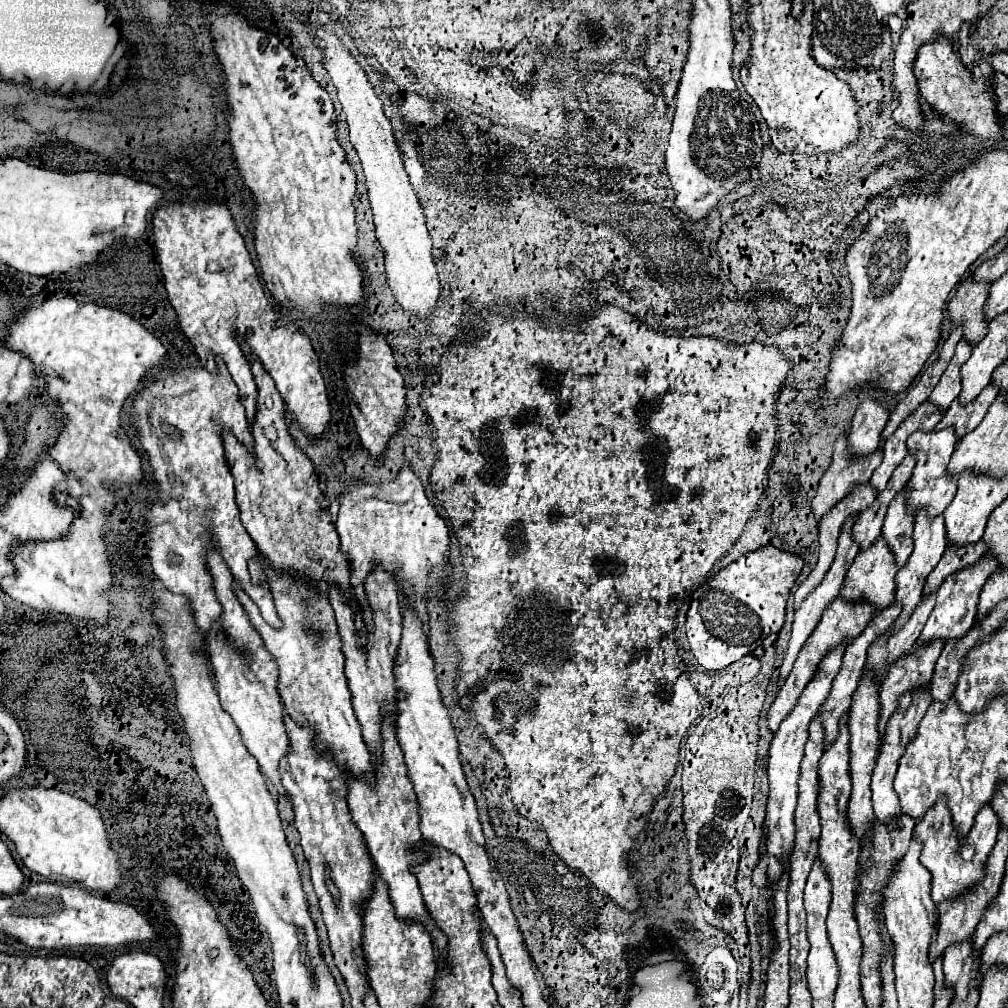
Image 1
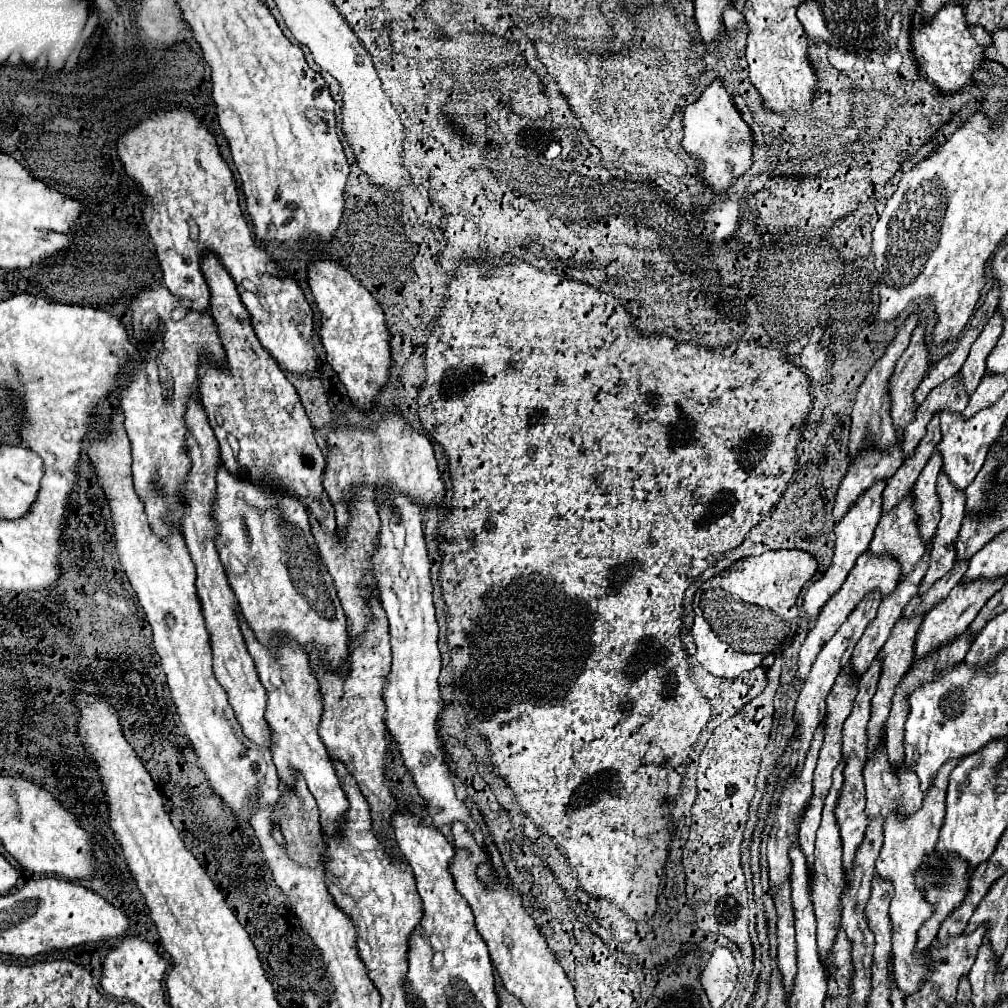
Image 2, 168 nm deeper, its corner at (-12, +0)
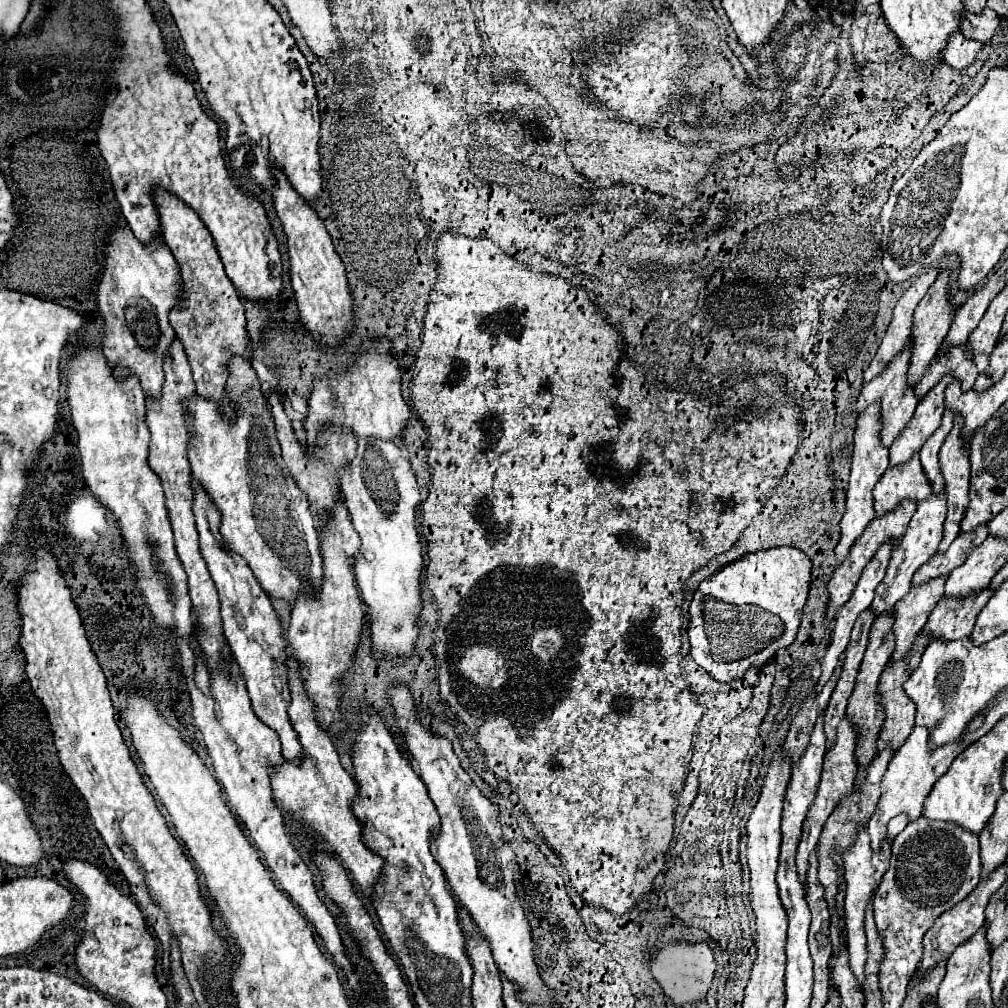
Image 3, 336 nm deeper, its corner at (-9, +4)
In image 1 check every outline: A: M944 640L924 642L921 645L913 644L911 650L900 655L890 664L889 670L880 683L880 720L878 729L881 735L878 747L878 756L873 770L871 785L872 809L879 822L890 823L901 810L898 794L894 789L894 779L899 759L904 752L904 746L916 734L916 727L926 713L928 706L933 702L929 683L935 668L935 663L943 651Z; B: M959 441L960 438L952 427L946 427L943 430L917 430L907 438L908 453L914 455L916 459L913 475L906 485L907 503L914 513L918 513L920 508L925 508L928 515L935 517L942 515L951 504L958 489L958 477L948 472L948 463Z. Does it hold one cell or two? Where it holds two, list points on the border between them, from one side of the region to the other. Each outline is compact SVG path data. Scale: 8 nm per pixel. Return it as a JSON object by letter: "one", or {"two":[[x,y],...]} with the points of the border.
{"A":{"two":[[928,686],[915,686],[903,692],[897,698],[895,709],[886,720],[881,736]]},"B":"one"}

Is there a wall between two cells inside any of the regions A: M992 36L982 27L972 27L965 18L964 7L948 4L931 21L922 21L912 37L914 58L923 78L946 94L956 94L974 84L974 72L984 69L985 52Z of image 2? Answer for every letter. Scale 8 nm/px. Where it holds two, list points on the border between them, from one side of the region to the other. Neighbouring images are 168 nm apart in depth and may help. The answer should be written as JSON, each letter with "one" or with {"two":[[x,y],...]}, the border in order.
{"A":"one"}

